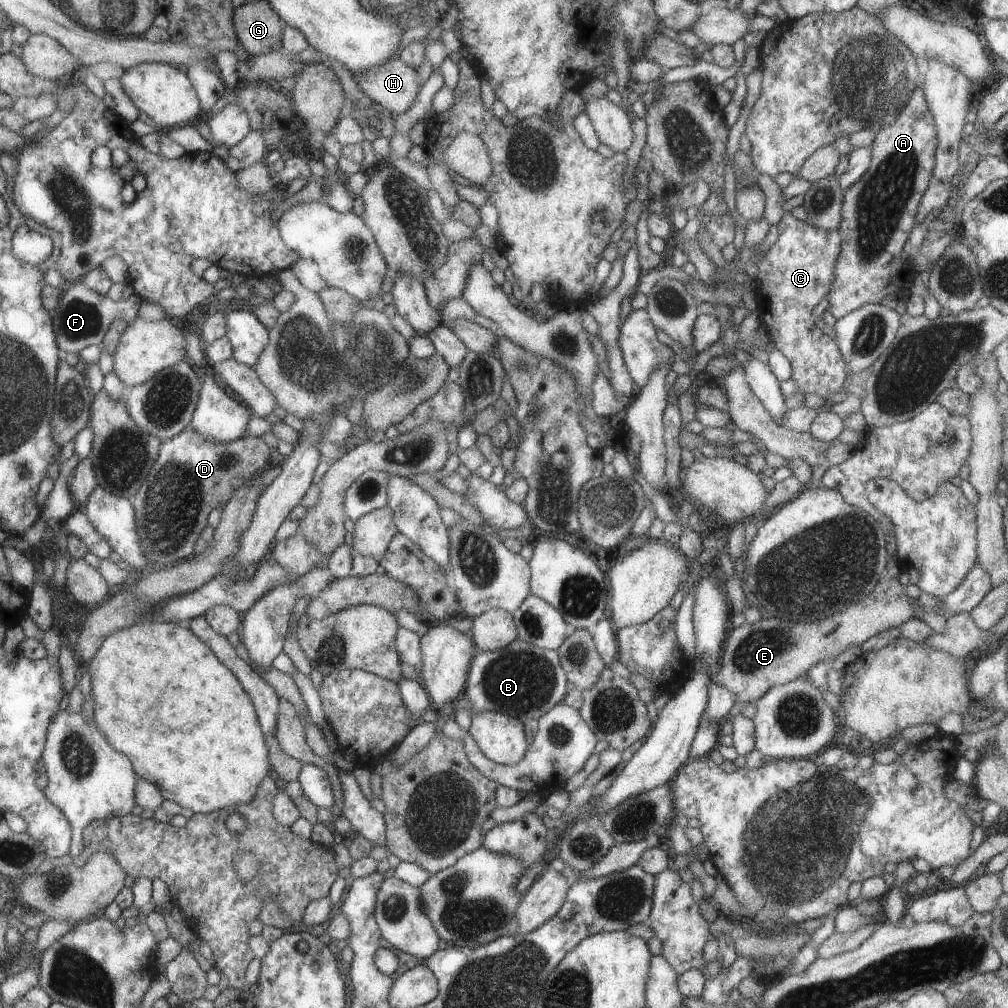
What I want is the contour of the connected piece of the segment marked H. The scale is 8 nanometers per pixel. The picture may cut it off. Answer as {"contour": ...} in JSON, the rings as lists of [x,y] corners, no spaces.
{"contour":[[[398,58],[373,66],[371,70],[365,70],[365,74],[352,76],[368,102],[394,115],[409,110],[420,89],[417,70]]]}

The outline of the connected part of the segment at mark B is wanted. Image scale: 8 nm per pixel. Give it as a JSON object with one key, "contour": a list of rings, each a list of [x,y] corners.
{"contour":[[[516,639],[499,650],[477,652],[470,663],[463,693],[469,700],[467,706],[471,715],[479,714],[479,712],[503,712],[523,722],[530,718],[538,720],[547,713],[547,710],[551,710],[553,706],[562,702],[565,697],[566,684],[567,680],[555,649],[533,647],[527,642]]]}

